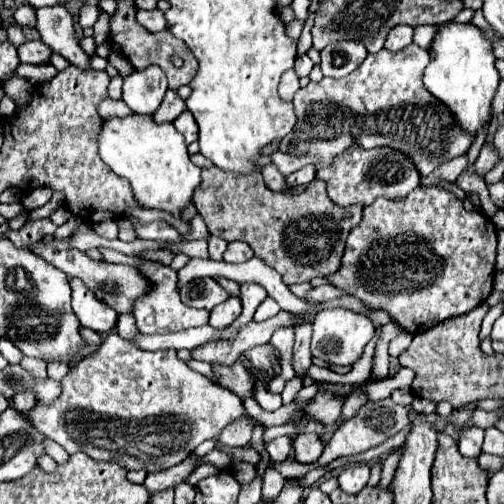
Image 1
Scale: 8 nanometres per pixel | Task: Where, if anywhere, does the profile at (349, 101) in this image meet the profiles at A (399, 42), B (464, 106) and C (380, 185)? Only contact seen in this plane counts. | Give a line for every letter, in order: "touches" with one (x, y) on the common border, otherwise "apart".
A: touches (398, 50)
B: touches (439, 100)
C: touches (374, 148)

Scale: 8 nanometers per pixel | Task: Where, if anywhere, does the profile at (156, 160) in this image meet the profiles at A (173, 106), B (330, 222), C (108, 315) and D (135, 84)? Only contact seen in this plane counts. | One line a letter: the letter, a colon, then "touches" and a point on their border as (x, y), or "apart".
A: touches (160, 123)
B: touches (197, 187)
C: apart
D: touches (143, 114)

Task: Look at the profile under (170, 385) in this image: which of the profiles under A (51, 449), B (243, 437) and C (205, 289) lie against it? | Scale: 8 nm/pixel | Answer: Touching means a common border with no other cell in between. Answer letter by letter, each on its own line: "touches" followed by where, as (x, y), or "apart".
A: touches (58, 443)
B: touches (230, 424)
C: apart

